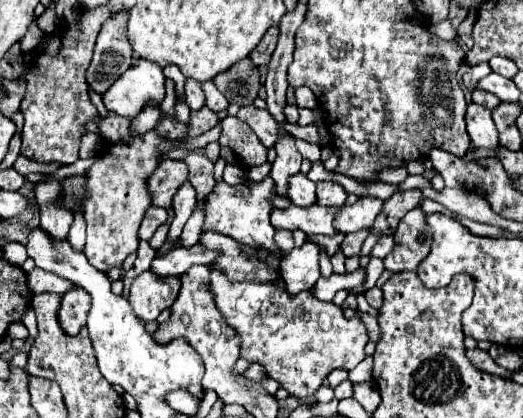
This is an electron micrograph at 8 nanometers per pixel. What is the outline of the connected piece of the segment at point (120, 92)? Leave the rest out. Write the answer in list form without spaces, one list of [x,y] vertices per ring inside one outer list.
[[[138,58],[102,96],[108,110],[134,118],[146,102],[164,100],[164,74],[156,62]]]

